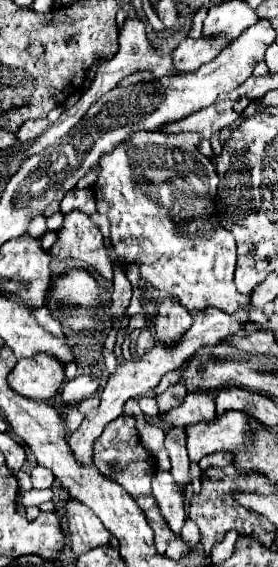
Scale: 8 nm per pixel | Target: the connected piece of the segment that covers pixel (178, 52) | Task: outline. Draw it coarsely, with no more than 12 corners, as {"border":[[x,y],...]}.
{"border":[[184,39],[172,53],[176,75],[210,63],[228,39]]}

